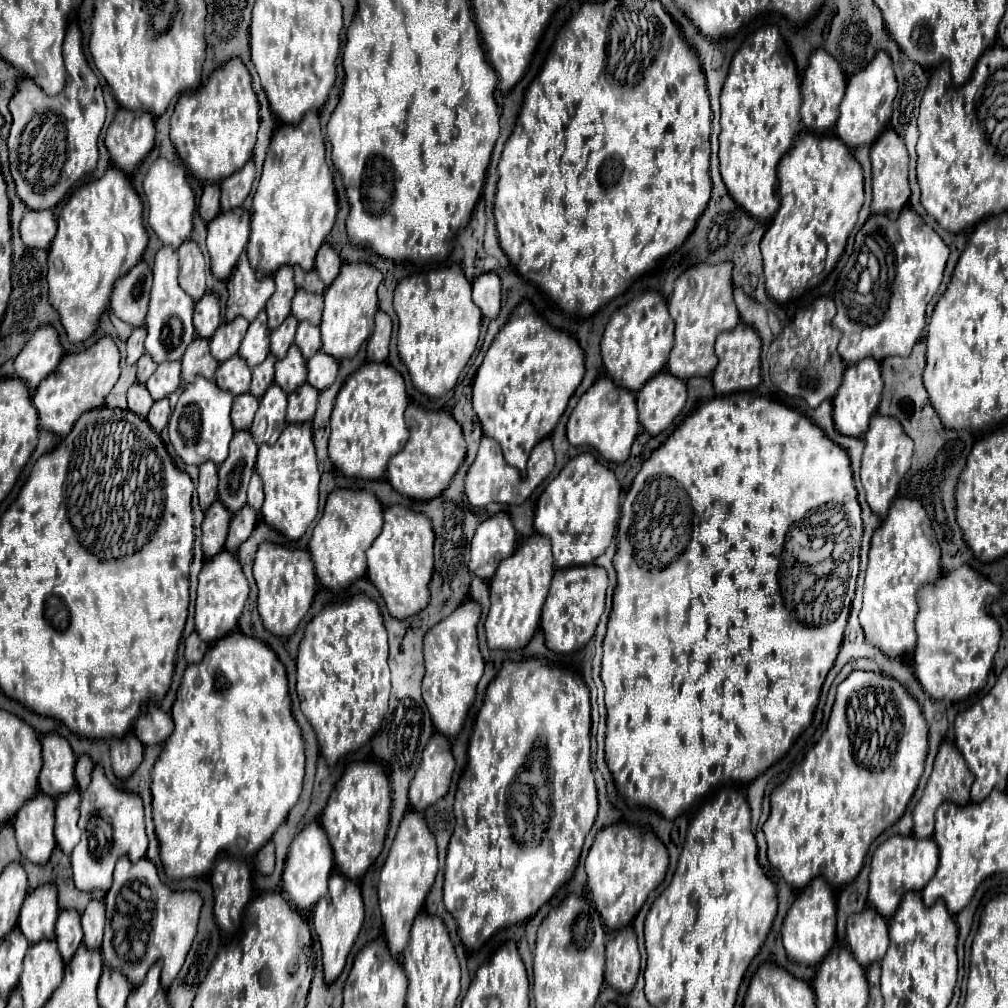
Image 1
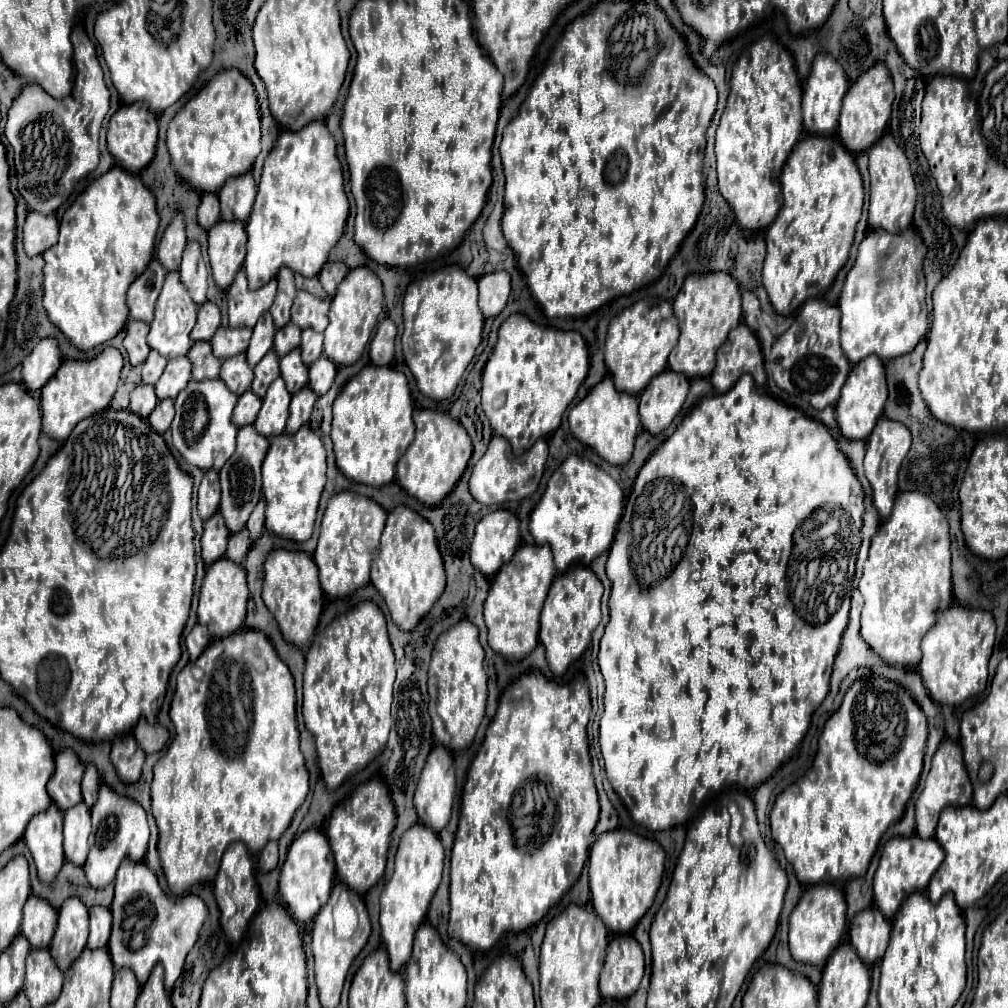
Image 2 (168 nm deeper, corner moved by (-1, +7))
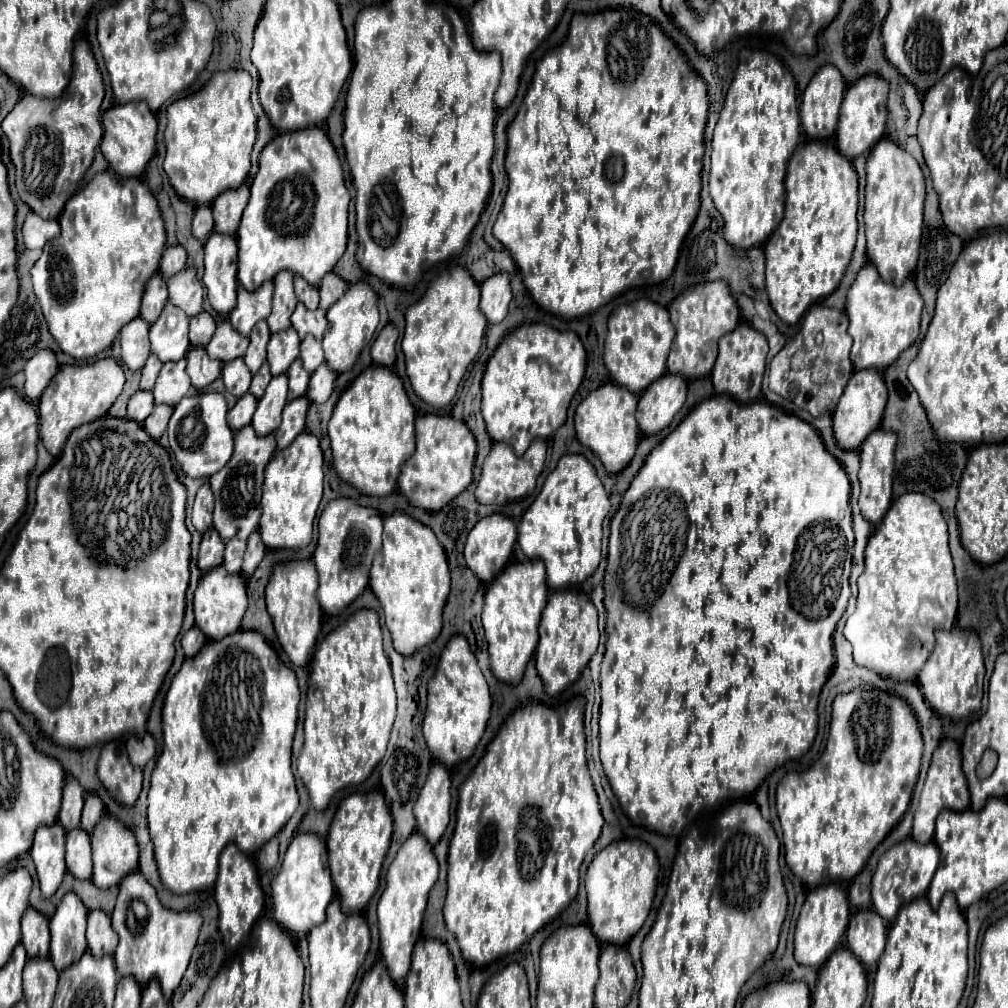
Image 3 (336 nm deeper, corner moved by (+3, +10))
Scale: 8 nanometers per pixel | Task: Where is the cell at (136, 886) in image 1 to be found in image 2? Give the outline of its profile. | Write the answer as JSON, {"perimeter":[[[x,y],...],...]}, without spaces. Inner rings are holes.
{"perimeter":[[[122,860],[118,872],[116,872],[116,892],[112,902],[112,934],[108,952],[112,956],[114,968],[132,968],[138,982],[144,984],[154,968],[156,962],[164,966],[166,978],[164,986],[166,992],[172,992],[172,986],[176,978],[182,972],[184,958],[188,950],[198,940],[198,932],[208,918],[208,908],[200,896],[188,896],[180,900],[170,900],[160,884],[154,872],[146,868],[146,862],[134,862],[134,860]]]}

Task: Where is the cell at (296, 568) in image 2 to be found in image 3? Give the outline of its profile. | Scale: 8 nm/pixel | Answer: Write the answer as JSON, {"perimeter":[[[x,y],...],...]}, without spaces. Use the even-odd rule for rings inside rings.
{"perimeter":[[[310,559],[276,565],[266,587],[266,607],[274,621],[278,641],[282,649],[286,651],[286,655],[290,657],[290,661],[300,667],[306,667],[310,663],[310,657],[314,653],[316,639],[320,633],[322,609],[316,599],[316,589],[318,589],[318,575]]]}

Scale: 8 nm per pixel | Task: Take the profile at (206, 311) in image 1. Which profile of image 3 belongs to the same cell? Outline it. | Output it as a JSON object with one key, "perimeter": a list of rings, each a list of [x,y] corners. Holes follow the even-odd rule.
{"perimeter":[[[202,311],[202,313],[194,315],[190,319],[190,345],[206,347],[210,337],[214,335],[214,329],[216,329],[216,319],[210,313]]]}

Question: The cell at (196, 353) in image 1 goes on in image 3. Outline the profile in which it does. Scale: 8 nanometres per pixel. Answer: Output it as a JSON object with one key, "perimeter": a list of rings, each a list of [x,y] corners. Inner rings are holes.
{"perimeter":[[[192,347],[186,355],[186,361],[188,361],[188,375],[192,379],[192,387],[198,391],[220,377],[222,363],[210,359],[204,347]]]}

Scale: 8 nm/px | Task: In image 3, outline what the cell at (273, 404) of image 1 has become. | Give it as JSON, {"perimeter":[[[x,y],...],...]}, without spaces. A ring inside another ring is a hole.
{"perimeter":[[[286,375],[272,377],[264,397],[258,401],[258,409],[252,419],[252,427],[260,437],[270,435],[278,429],[280,413],[286,405],[286,395],[288,395],[288,377]]]}

